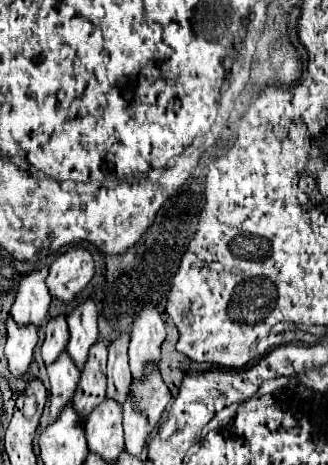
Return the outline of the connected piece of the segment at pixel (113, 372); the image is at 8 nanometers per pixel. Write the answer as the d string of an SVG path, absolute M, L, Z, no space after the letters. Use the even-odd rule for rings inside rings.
M121 335L117 341L113 341L109 345L109 363L107 363L107 399L119 401L119 405L123 405L123 401L127 401L127 393L131 393L131 369L129 369L129 359L127 359L127 345L129 345L129 335Z

